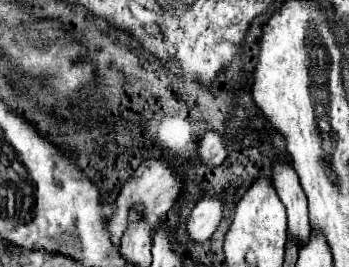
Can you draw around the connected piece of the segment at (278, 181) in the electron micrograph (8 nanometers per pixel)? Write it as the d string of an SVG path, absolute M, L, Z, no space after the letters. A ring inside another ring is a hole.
M282 158L274 164L274 188L278 198L286 206L288 212L288 236L298 244L306 244L310 238L310 222L308 222L308 202L306 194L300 186L298 174L290 168L288 158Z

